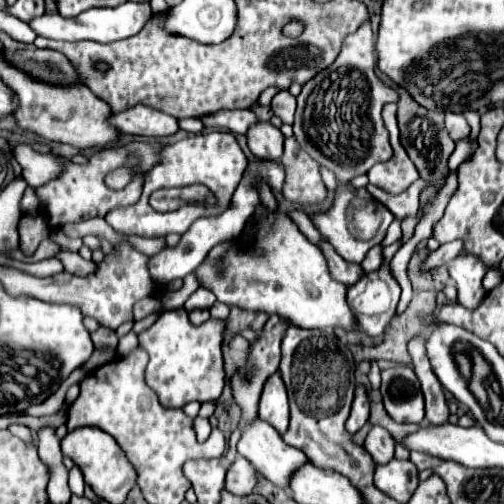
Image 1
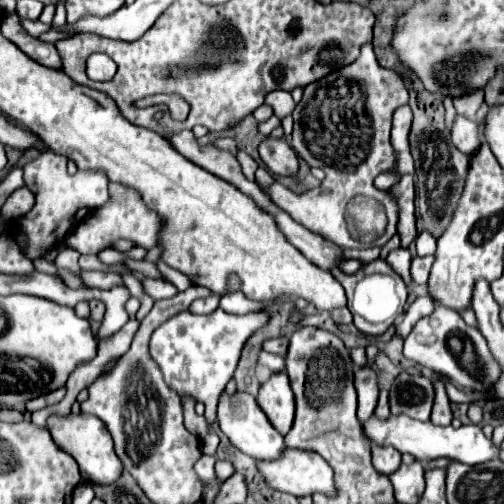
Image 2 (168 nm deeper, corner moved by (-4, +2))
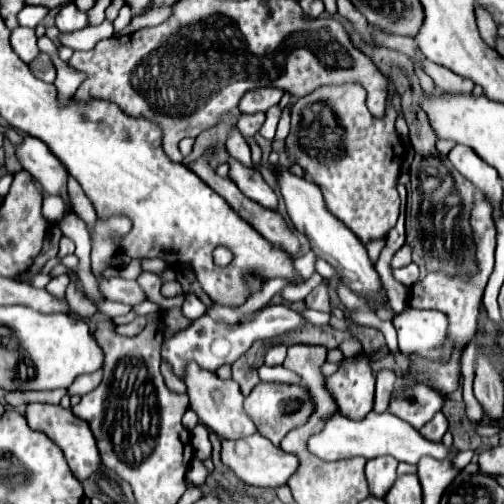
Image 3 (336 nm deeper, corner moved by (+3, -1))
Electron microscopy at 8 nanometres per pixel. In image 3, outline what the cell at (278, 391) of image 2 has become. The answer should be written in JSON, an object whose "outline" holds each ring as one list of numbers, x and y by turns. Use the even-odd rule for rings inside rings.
{"outline":[[259,383,255,385,255,389,249,393,249,397,245,399,245,411,251,415,253,423,257,425,259,433,263,437,267,437,273,445,279,445,281,439,295,427,301,427,311,411,311,399,309,393,305,391,305,387,301,385,287,385,287,383]]}

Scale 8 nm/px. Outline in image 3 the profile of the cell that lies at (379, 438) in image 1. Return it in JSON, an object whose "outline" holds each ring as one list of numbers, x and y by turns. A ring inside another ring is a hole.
{"outline":[[385,455,385,457,377,457,377,459,369,459,365,465,365,477,369,481,369,489,371,495,375,497,385,497,385,493,389,491,389,487,393,485,393,481,397,479,397,469,399,461]]}

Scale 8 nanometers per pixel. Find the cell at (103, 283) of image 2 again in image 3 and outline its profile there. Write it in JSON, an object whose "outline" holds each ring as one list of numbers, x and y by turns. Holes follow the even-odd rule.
{"outline":[[121,277,101,279,99,281,99,291,103,293,105,299,121,301,121,303,129,303,129,305,135,305,135,303,145,299,137,281,127,281,127,279,121,279]]}

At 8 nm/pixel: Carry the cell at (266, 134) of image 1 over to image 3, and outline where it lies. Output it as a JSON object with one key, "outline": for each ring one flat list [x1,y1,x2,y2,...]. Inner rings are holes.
{"outline":[[279,167,277,173,277,185,281,189,281,195,285,197,285,203,287,203,287,213,289,213,289,219,291,223,295,225,295,229,299,233,303,233,309,241,311,241,311,251,325,259,327,263,331,263,337,271,337,275,341,279,345,279,345,283,357,291,357,293,377,293,379,287,381,287,381,281,379,281,379,275,373,267,373,263,369,261,367,257,367,249,365,245,355,237,353,231,349,231,345,225,341,225,339,219,335,219,327,207,325,207,325,201,323,201,323,195,319,191,319,187,315,183,309,183,307,179,303,177,297,177,293,175,289,169,285,167]]}

